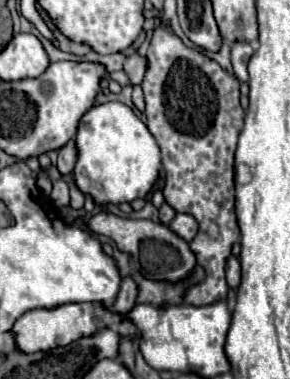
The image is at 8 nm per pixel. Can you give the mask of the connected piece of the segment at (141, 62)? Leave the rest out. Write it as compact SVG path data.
M133 53L133 55L127 57L127 61L125 61L125 73L129 75L131 85L139 85L143 81L145 67L147 67L147 59L145 57L139 57L137 53Z

